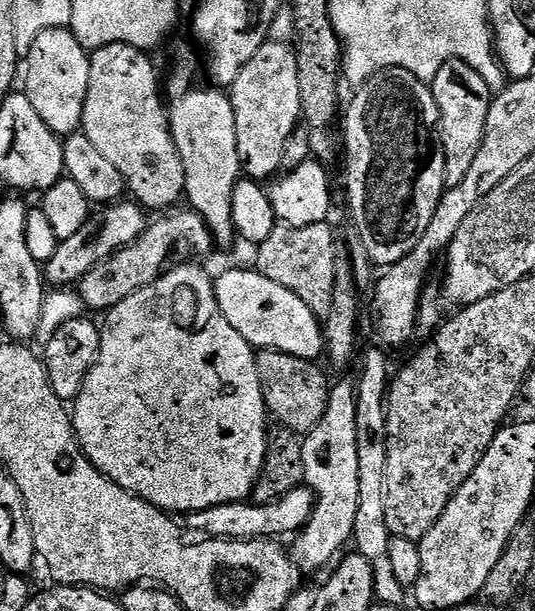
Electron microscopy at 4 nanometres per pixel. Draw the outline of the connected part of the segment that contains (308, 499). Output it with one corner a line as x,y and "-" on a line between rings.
301,487
279,497
277,501
271,501
265,505
257,505
248,501
235,501
234,503
222,503
218,507
203,509
197,513
187,514
187,528
193,529
193,534
203,535
205,538
221,537
222,539
234,539
235,541
254,541
257,539
284,539
287,533
296,535
308,524
312,508
316,505
316,497
312,490

